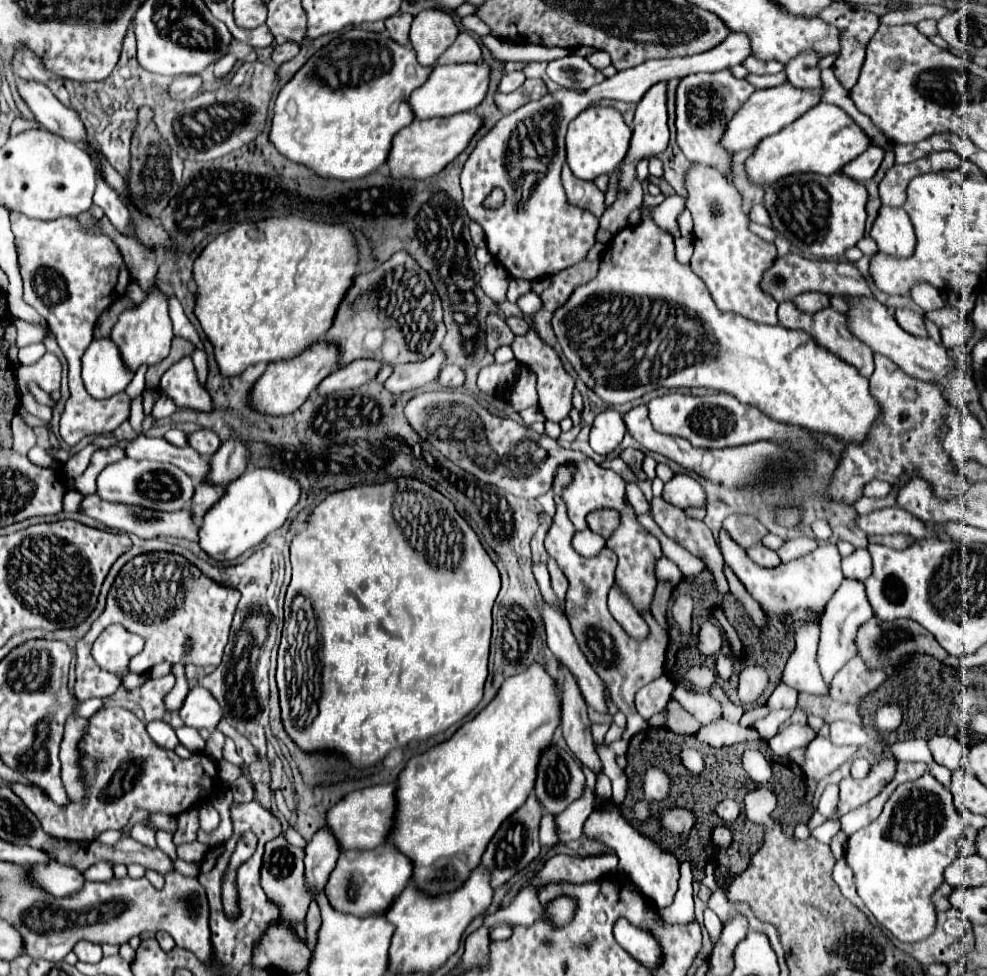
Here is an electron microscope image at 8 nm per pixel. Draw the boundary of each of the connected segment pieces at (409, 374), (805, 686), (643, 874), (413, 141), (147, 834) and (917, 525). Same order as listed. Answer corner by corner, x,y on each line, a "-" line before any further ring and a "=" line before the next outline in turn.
438,350
428,360
394,366
394,372
384,382
384,386
388,392
394,392
394,394
412,392
412,390
422,388
424,384
432,382
438,376
442,366
444,366
444,354
=
798,624
796,628
796,650
788,658
788,666
782,674
782,682
790,684
798,694
816,694
826,696
826,684
820,676
816,664
816,648
818,648
818,624
=
606,806
606,808
598,808
594,810
586,824
584,824
584,834
592,840
602,840
610,850
614,850
614,854
618,854
620,864
618,868
622,872
626,872
630,876
630,880
634,884
640,886
642,894
656,904
658,908
666,908
672,904
676,892
678,892
678,880
680,880
680,862
672,852
666,852
664,848
660,848
660,844
656,844
654,840
650,840
648,836
640,834
622,814
616,806
=
462,112
446,118
414,120
410,126
402,128
394,138
388,152
386,166
390,178
394,180
426,180
442,172
472,140
474,132
480,128
482,120
474,112
=
142,822
134,824
134,828
132,828
130,836
132,836
136,842
144,844
144,846
150,846
150,848
154,848
154,846
156,846
156,840
154,840
154,832
152,832
148,826
144,826
=
892,506
892,508
878,508
872,514
858,514
856,526
864,530
866,534
912,534
914,538
926,538
926,536
938,536
936,532
928,530
916,516
910,512

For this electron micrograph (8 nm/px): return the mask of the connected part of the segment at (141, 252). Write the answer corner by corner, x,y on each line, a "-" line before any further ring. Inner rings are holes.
114,234
114,240
118,242
118,248
130,268
131,277
142,290
148,291
153,288
158,271
156,253
148,250
132,238
122,238

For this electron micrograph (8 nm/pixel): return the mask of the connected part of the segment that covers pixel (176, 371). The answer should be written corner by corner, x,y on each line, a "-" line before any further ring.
186,356
174,366
170,366
156,388
146,386
142,392
142,406
144,406
144,416
150,416
152,406
158,402
158,398
166,396
171,398
177,407
196,408
196,410
210,410
212,400
208,392
204,390
202,384
198,384
196,368
192,364
192,358

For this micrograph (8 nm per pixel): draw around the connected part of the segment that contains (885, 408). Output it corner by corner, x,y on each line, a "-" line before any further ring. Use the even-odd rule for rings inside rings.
874,352
874,374
870,376
870,392
880,402
880,418
870,434
870,442
864,446
846,446
842,464
834,474
834,484
830,496
834,500
856,502
862,496
862,488
866,482
880,478
888,484
898,484
904,474
912,478
922,478
934,488
934,494
940,500
954,500
954,496
962,496
962,484
966,478
958,474
958,464
950,454
948,436
954,437
954,428
961,426
962,410
952,406
940,390
940,384
922,382
918,378
906,376
892,360
-
906,388
916,388
918,400
906,400
902,392
-
942,430
948,430
947,435

